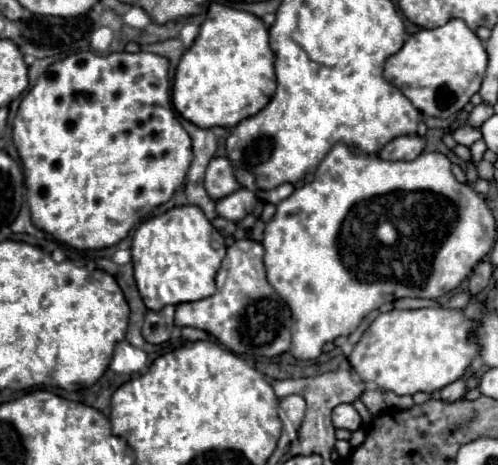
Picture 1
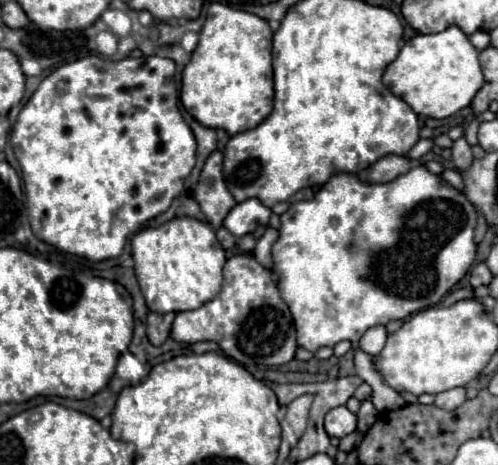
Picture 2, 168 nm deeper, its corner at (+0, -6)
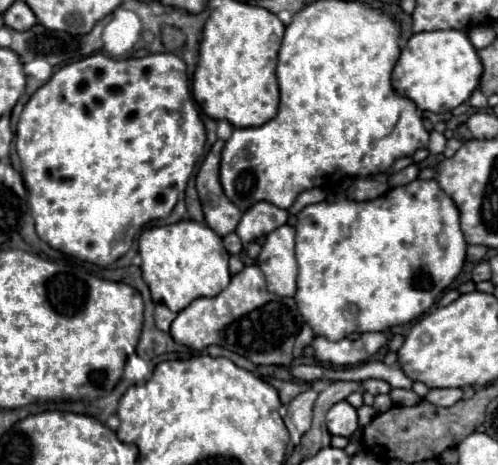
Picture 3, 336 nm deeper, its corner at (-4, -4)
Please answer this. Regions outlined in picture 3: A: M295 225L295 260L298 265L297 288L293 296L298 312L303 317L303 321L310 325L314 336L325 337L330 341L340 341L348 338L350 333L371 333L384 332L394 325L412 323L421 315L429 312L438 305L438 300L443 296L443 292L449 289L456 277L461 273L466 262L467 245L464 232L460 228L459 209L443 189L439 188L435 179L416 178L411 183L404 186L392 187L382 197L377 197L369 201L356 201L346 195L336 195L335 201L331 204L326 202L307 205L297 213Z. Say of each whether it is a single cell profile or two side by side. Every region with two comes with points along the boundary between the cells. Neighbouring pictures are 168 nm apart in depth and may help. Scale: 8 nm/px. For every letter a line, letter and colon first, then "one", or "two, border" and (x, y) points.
A: one

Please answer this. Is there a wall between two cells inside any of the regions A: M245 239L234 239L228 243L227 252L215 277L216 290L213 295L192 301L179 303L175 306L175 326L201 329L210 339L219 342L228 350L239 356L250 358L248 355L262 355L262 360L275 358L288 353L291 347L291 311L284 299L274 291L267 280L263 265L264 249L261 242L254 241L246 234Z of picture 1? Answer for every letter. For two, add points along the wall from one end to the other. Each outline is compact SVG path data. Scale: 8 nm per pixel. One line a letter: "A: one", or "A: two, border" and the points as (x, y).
A: one

